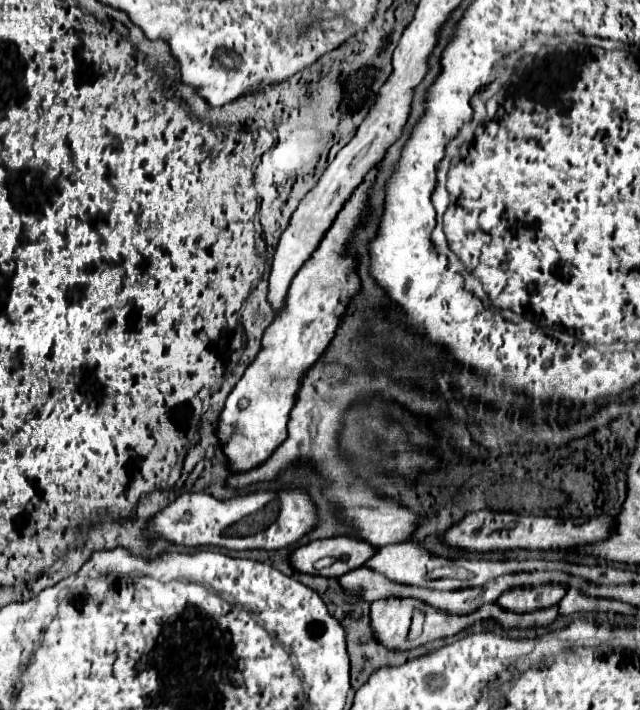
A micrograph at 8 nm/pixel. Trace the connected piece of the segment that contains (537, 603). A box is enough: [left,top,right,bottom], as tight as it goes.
[498,584,566,612]

